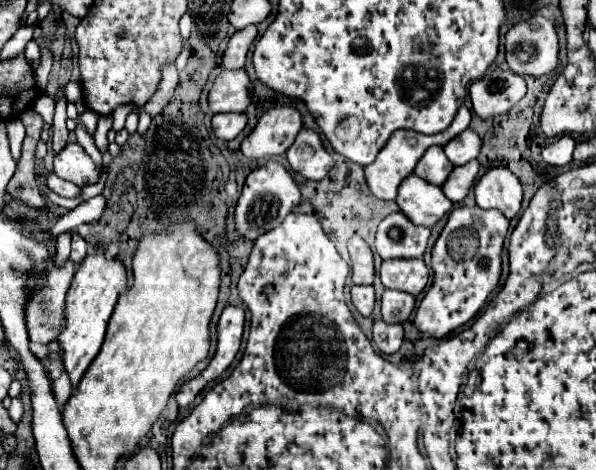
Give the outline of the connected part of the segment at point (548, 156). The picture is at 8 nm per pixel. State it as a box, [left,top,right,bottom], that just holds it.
[542,136,576,166]

